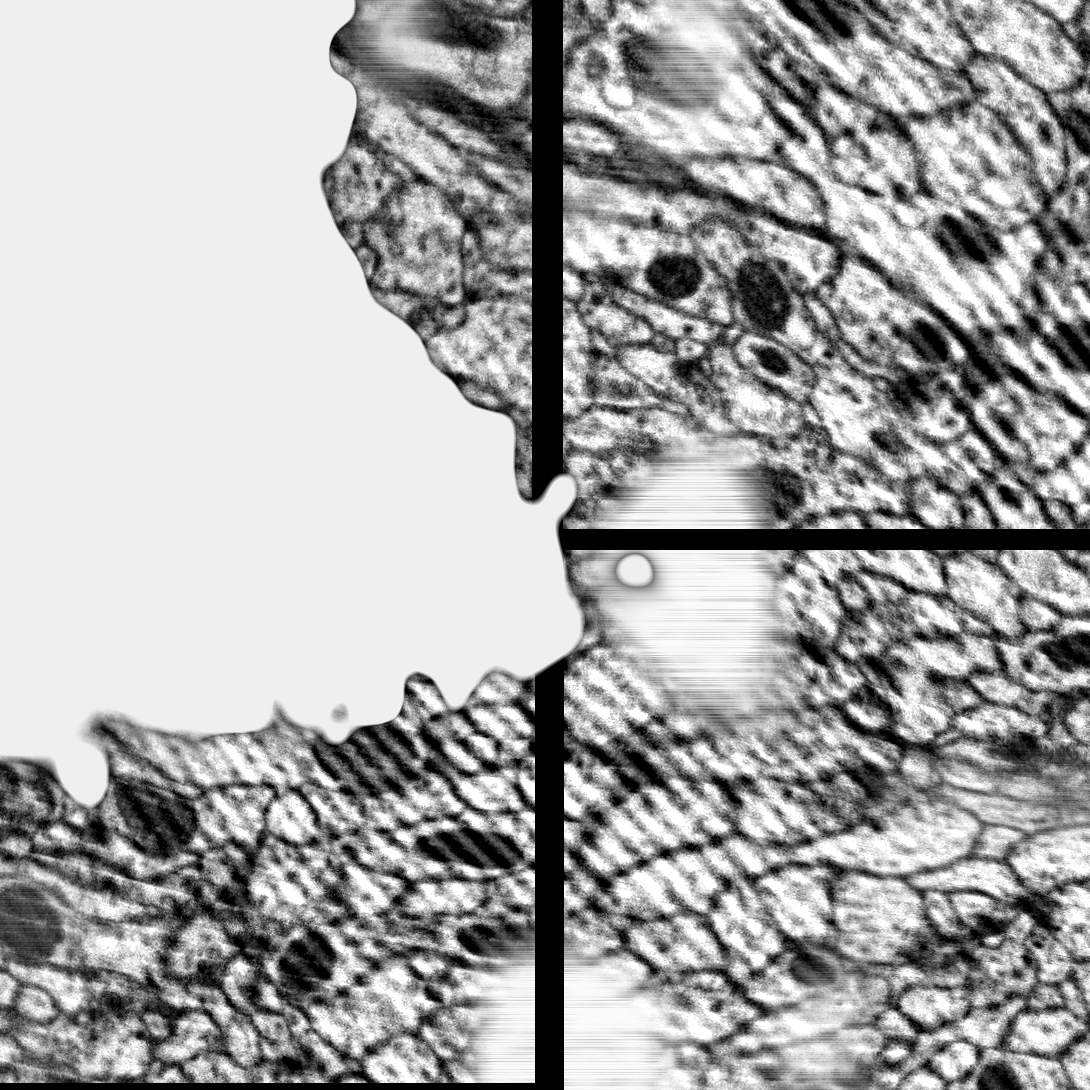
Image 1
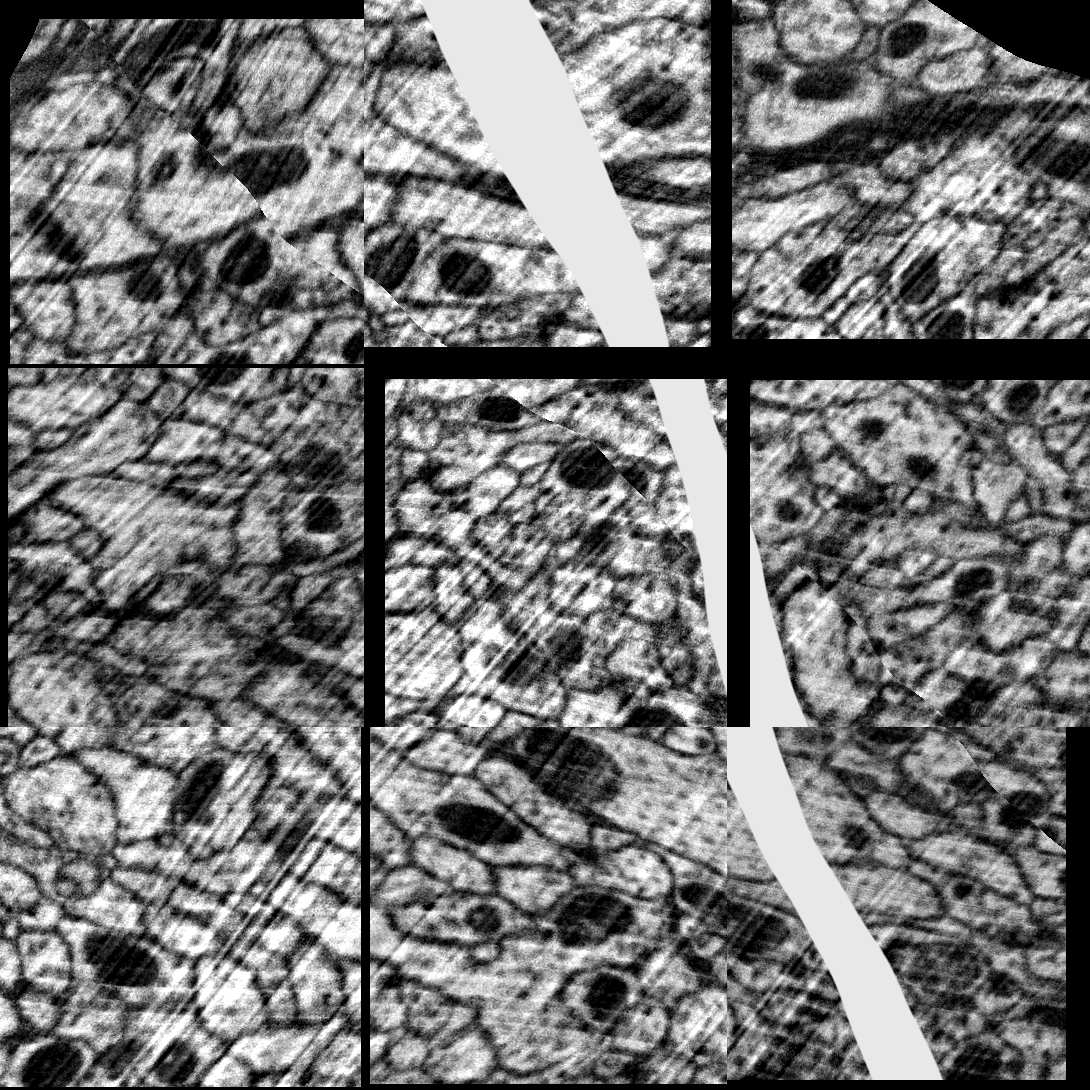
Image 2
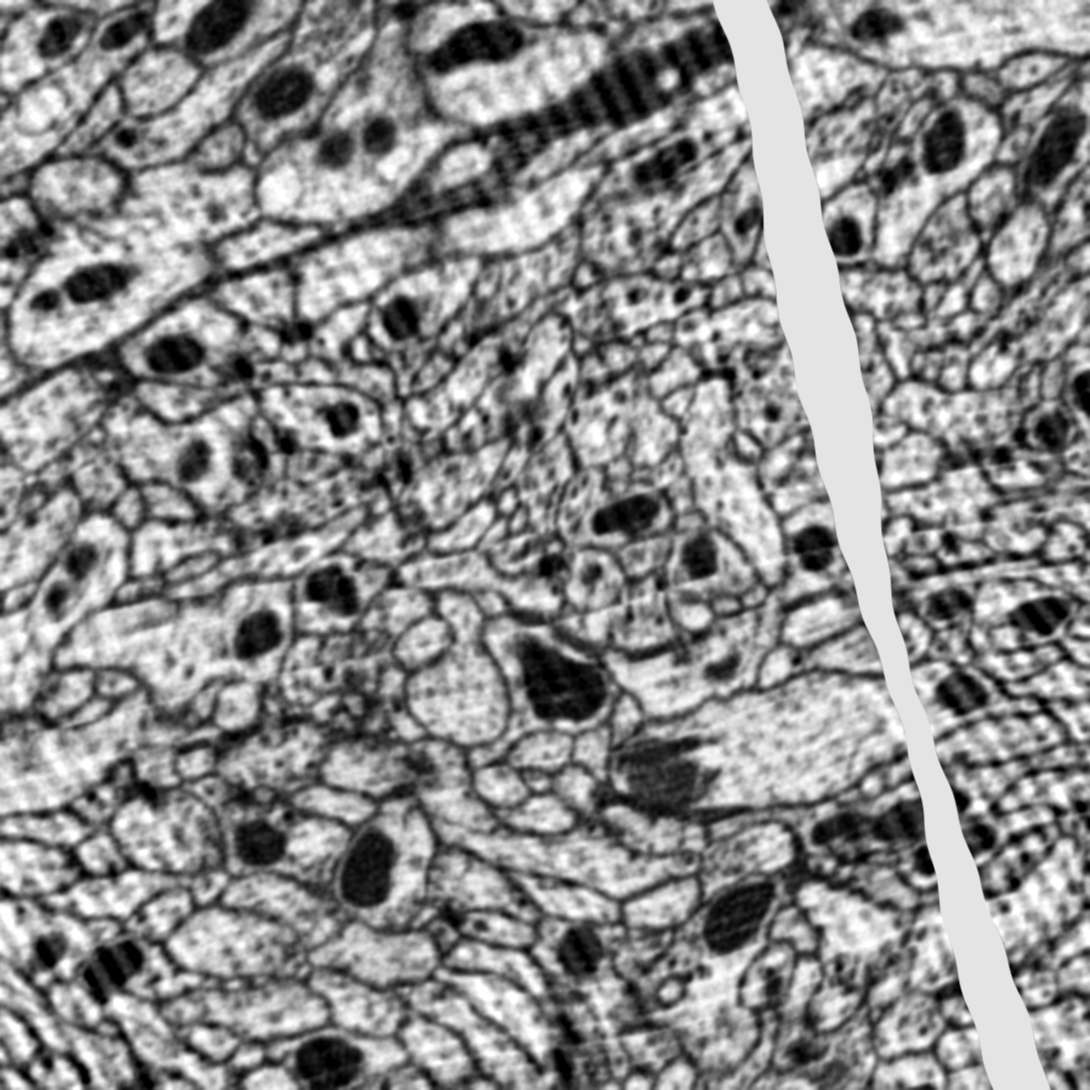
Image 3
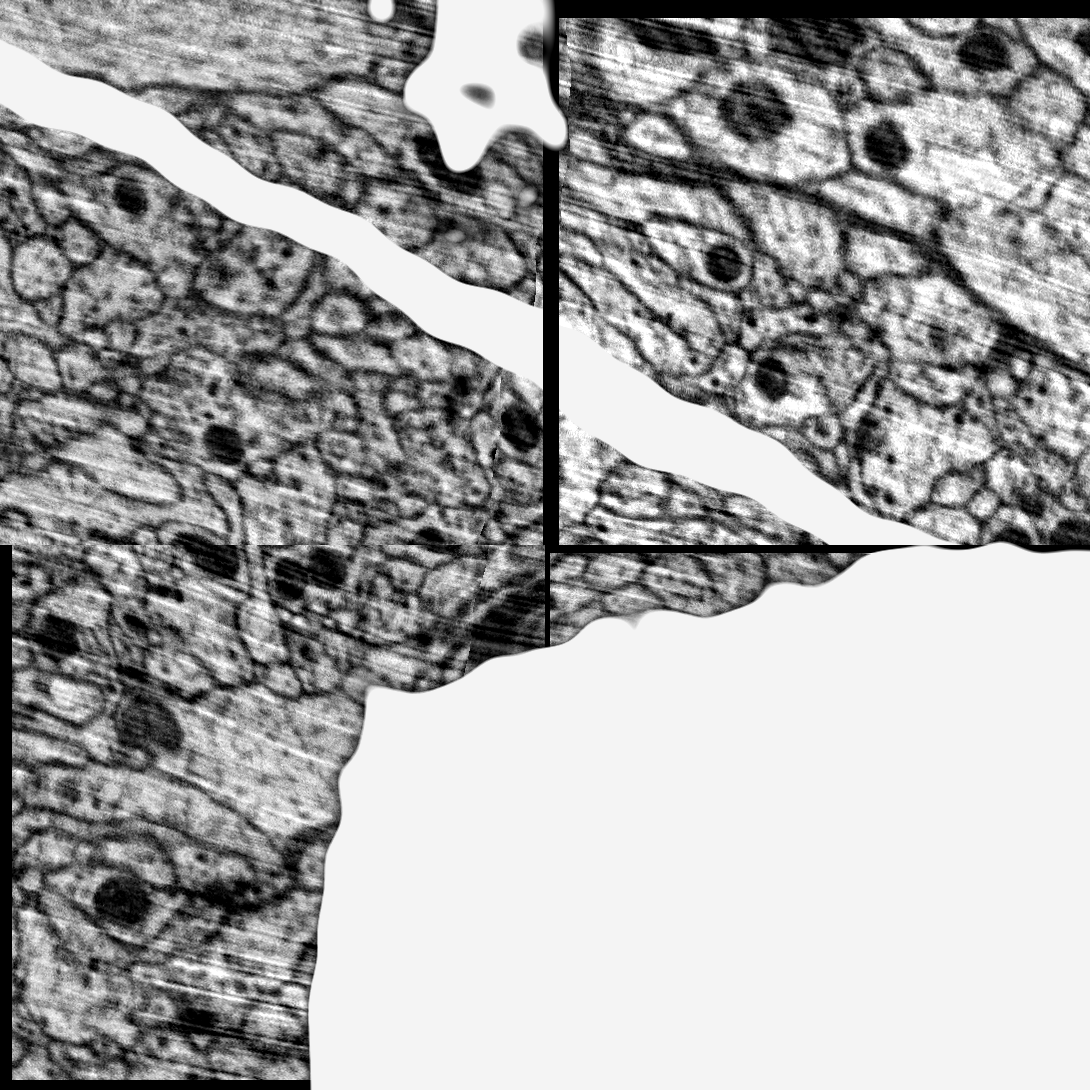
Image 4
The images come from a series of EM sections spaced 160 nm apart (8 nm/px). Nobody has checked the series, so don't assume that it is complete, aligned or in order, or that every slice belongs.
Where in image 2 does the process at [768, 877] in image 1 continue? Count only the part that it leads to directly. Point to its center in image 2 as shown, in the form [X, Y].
[143, 792]

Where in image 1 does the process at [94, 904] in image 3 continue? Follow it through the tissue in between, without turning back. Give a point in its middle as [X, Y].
[976, 875]

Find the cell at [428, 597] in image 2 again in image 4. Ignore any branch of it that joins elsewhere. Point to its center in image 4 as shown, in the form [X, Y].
[630, 601]

